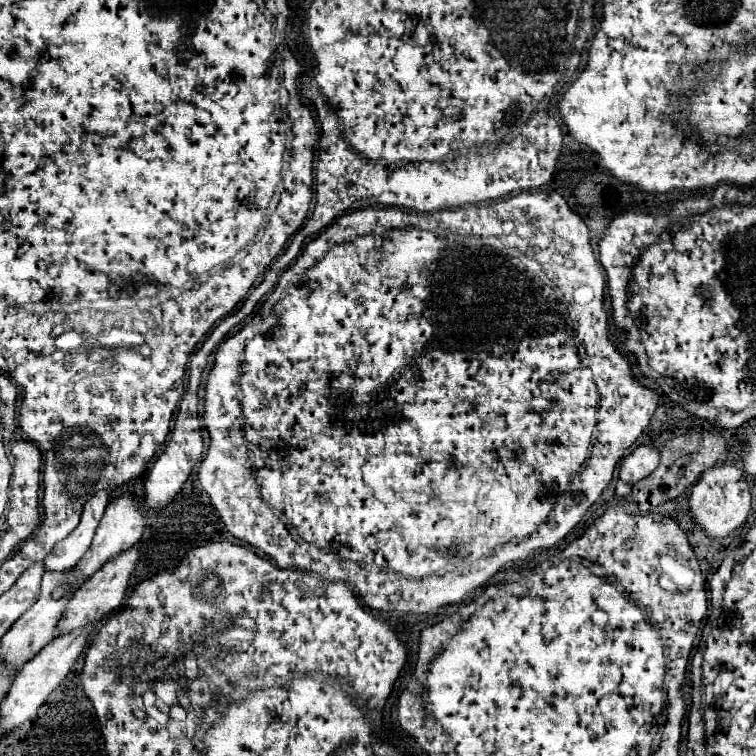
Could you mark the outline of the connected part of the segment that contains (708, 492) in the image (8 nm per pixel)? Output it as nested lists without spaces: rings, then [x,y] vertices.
[[[719,466],[707,470],[701,480],[693,486],[689,496],[689,514],[693,522],[709,536],[709,538],[725,538],[735,528],[739,528],[751,510],[751,492],[749,482],[745,480],[743,470],[735,466]]]

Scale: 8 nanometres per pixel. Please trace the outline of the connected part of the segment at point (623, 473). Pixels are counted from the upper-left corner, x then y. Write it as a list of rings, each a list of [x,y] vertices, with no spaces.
[[[637,446],[629,456],[625,456],[619,468],[619,480],[625,484],[635,484],[647,478],[659,464],[659,452],[653,446]]]

